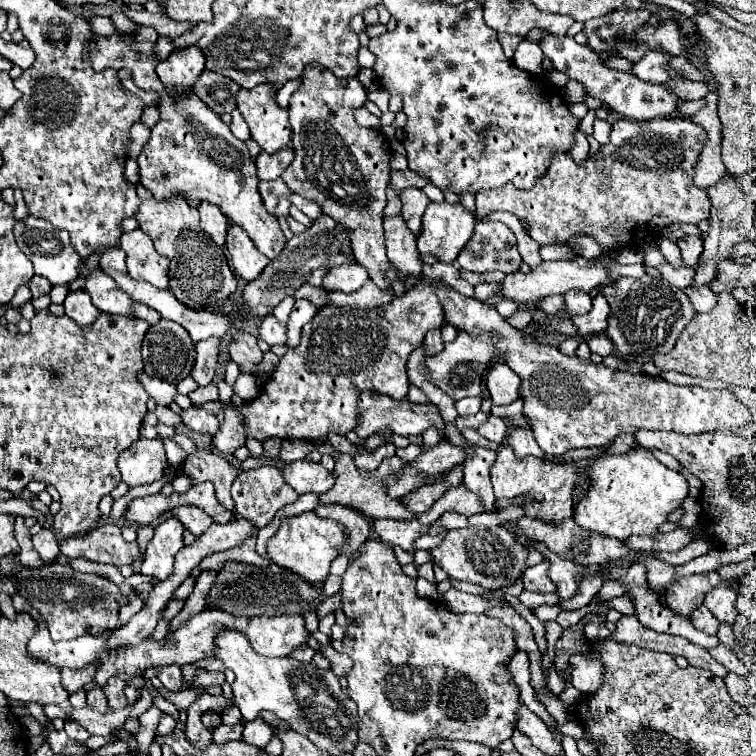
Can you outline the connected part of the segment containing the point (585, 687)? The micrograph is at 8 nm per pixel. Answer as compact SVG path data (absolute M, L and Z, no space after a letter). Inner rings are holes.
M594 647L594 653L590 657L572 655L570 663L574 665L572 685L582 695L590 695L602 685L602 681L604 681L604 667L600 667L600 663L598 663L598 647Z

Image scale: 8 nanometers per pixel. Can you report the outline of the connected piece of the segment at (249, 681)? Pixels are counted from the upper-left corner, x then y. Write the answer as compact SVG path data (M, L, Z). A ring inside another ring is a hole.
M224 629L218 637L216 637L216 651L214 657L220 659L226 669L230 669L236 679L232 683L232 693L234 693L234 703L238 705L238 709L244 715L244 721L252 721L256 719L256 715L260 711L272 711L278 719L286 721L290 725L290 729L306 735L318 749L328 751L330 755L338 755L342 751L354 751L356 743L358 743L358 713L356 713L356 703L342 691L338 677L332 671L322 671L320 667L316 667L312 661L310 663L300 663L292 657L264 657L258 655L248 637L240 631L232 631L232 629Z

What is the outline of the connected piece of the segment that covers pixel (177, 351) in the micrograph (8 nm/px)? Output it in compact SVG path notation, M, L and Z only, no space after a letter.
M160 319L156 325L152 325L142 341L142 361L144 361L144 373L156 379L164 379L172 385L178 385L178 381L186 379L192 371L192 363L196 361L196 347L184 327L178 323L172 323L168 319Z

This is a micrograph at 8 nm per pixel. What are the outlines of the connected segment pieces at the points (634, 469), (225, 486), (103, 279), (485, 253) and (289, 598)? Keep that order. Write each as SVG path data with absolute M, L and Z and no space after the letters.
M634 445L628 453L602 453L588 469L588 487L574 505L574 521L588 531L596 531L620 541L630 535L654 535L672 509L678 509L688 495L688 481L664 467L648 449Z
M198 451L196 455L188 455L184 473L192 477L192 483L212 481L216 487L216 499L220 501L220 505L236 513L236 507L230 495L230 487L236 481L238 469L232 463L228 463L224 457L214 455L210 451Z
M80 265L80 277L84 277L84 291L92 297L92 303L102 311L110 315L132 315L132 297L116 287L116 283L104 275L100 269L86 269L86 265Z
M476 223L472 239L458 255L462 269L472 273L502 271L516 273L522 257L516 249L516 235L502 223Z
M226 563L224 569L218 573L218 581L214 583L208 605L212 609L228 611L230 615L236 617L254 617L254 615L302 615L308 611L308 603L320 597L322 591L316 591L308 581L304 581L300 575L278 567L270 565L266 569L246 565L246 563Z

